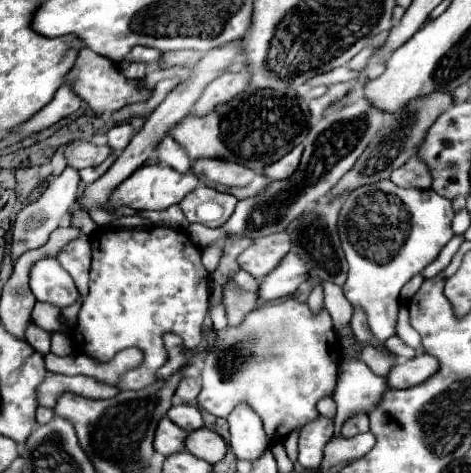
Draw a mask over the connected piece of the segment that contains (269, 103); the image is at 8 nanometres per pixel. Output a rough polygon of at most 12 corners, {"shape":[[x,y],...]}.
{"shape":[[239,93],[169,129],[191,159],[259,171],[307,137],[297,93]]}

